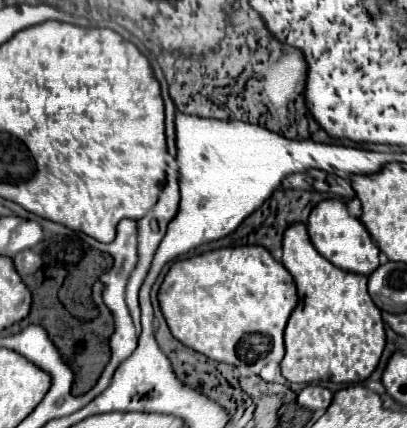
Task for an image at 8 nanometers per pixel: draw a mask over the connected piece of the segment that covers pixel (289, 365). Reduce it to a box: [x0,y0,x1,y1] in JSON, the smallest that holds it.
[281,222,385,384]

